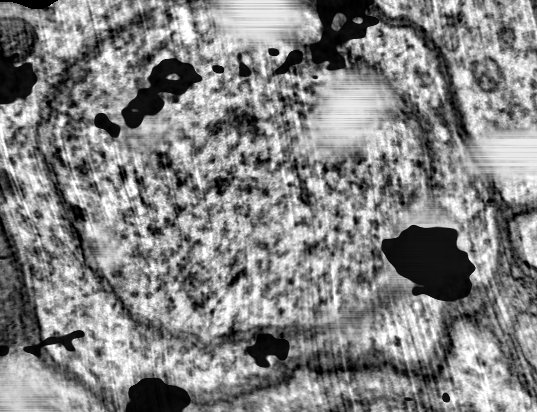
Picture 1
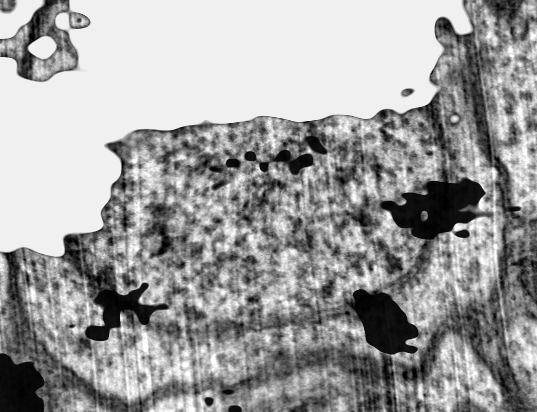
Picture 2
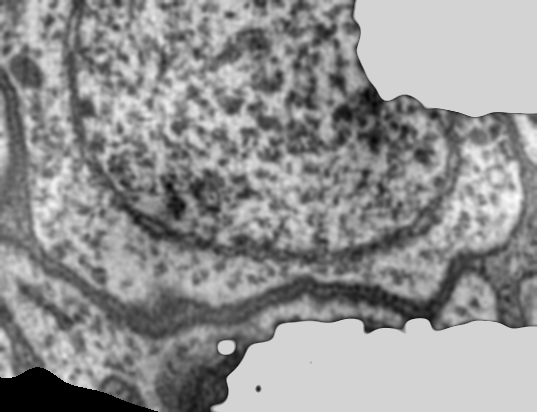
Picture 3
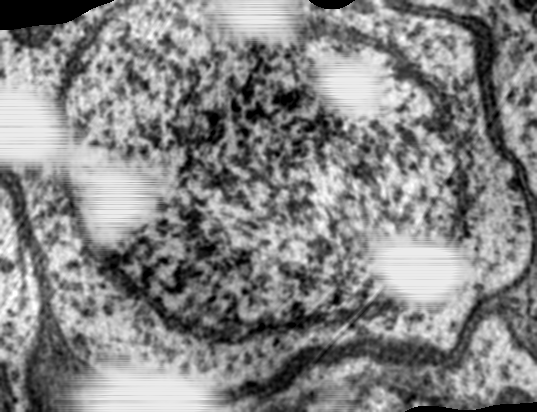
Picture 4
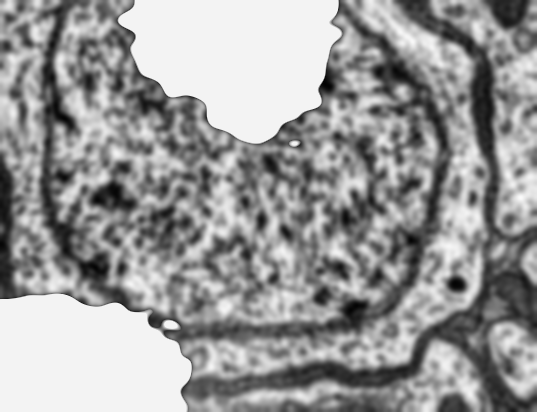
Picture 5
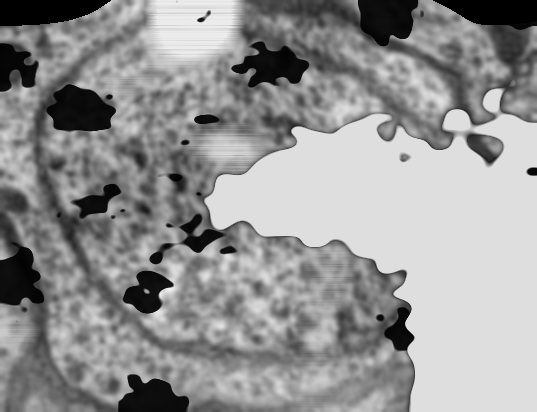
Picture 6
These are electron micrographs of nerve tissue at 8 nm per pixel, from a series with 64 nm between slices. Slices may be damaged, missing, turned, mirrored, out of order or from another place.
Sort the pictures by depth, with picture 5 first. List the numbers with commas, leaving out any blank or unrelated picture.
5, 2, 4, 6, 3, 1

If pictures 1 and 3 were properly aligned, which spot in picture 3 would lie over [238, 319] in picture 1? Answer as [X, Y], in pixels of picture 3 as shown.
[249, 228]

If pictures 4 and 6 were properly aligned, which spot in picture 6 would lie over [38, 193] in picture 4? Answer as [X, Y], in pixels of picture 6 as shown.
[28, 223]

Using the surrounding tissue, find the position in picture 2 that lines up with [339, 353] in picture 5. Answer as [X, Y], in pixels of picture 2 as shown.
[339, 348]

